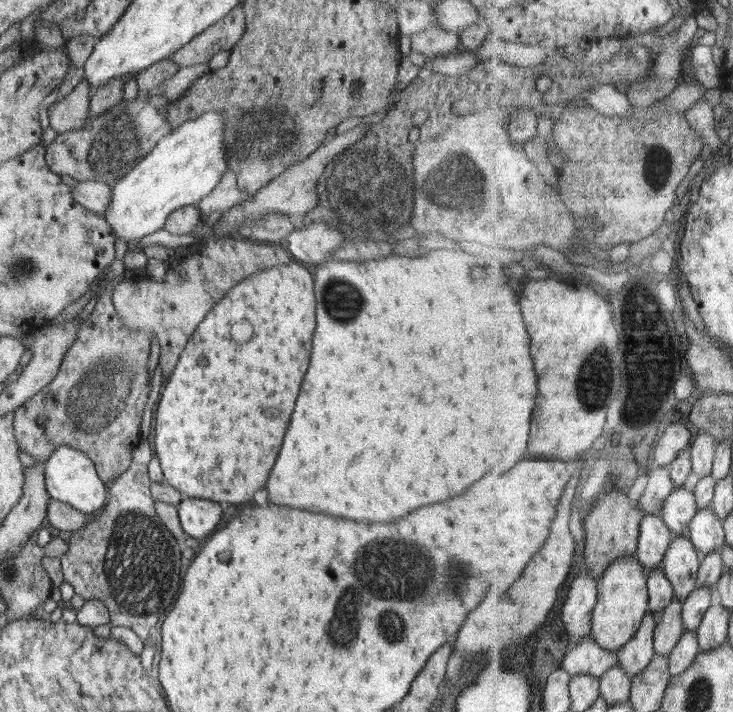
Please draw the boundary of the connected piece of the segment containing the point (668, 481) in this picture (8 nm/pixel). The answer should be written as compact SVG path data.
M658 465L657 469L651 471L650 480L646 493L640 500L640 506L644 507L649 514L663 515L668 498L680 486L674 480L672 471L664 465Z

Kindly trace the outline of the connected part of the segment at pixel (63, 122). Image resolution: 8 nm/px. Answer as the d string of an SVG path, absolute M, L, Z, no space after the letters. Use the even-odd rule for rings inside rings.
M84 78L64 100L60 100L55 106L50 106L50 110L48 110L50 126L59 135L85 126L86 120L90 117L89 108L92 93L92 86Z

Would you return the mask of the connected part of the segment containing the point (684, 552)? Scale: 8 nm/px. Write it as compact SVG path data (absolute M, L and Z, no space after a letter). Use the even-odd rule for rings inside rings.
M680 535L668 551L665 569L674 581L678 597L684 602L699 589L699 576L704 554L690 536Z

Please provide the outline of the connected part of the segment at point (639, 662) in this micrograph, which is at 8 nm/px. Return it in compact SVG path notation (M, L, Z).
M656 612L647 614L642 629L628 645L619 650L621 664L630 675L638 675L646 670L659 653L656 646L657 629L659 619Z

